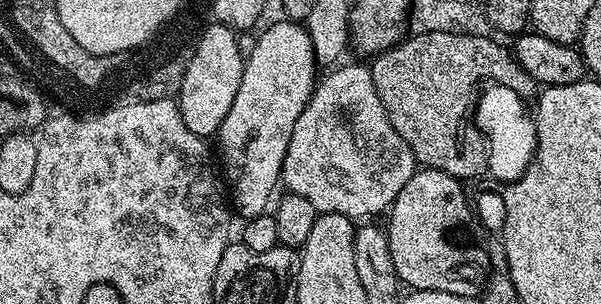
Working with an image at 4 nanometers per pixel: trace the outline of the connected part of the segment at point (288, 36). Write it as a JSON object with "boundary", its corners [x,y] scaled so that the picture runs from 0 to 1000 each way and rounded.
{"boundary":[[[474,59],[459,86],[449,89],[449,99],[431,109],[424,128],[428,132],[421,138],[419,161],[411,161],[406,191],[396,322],[389,322],[389,349],[383,349],[383,375],[376,375],[363,438],[366,526],[374,579],[371,589],[381,655],[404,720],[429,714],[448,688],[456,618],[459,605],[464,609],[471,569],[476,493],[483,480],[483,441],[489,441],[489,401],[496,401],[496,375],[509,362],[529,273],[529,214],[512,122],[512,95],[504,76]]]}

